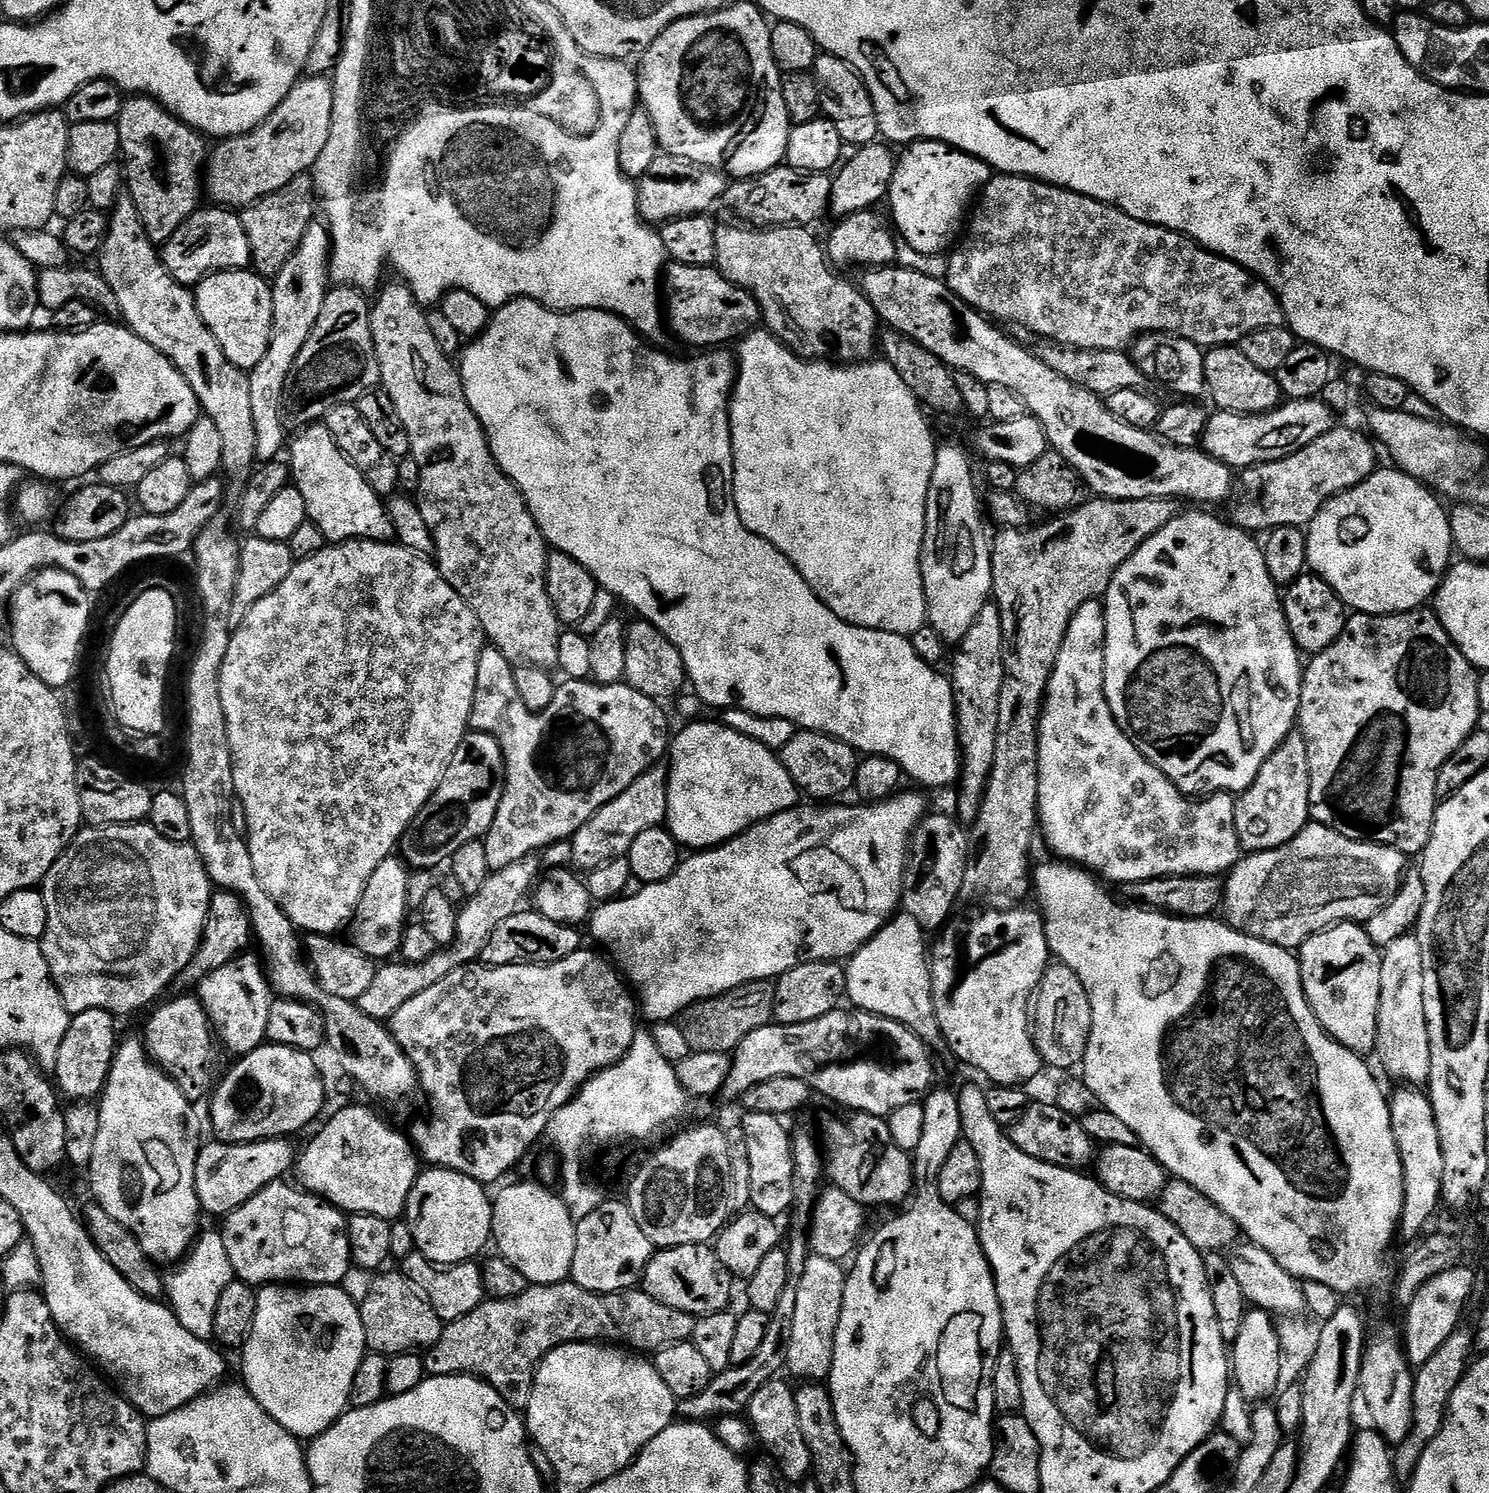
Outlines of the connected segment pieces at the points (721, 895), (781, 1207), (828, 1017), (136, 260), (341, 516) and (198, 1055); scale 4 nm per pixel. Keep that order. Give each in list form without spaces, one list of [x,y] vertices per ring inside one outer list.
[[[904,790],[888,800],[881,800],[879,804],[856,802],[856,805],[852,805],[832,802],[827,806],[812,806],[816,808],[797,806],[772,816],[769,820],[748,828],[742,835],[726,841],[725,844],[697,851],[689,855],[692,856],[689,860],[688,857],[681,859],[680,865],[676,867],[674,874],[670,874],[670,878],[657,884],[643,885],[639,889],[641,892],[633,891],[619,900],[601,903],[590,917],[592,936],[601,944],[599,947],[614,961],[615,967],[626,977],[627,983],[631,987],[632,984],[636,987],[634,996],[638,1001],[639,1011],[643,1019],[645,1016],[646,1019],[652,1020],[651,1022],[675,1021],[681,1012],[685,1012],[697,1000],[709,1000],[712,996],[721,996],[724,992],[755,980],[775,981],[799,964],[819,960],[847,961],[863,944],[870,942],[870,938],[874,938],[874,934],[878,934],[878,930],[882,930],[884,924],[901,911],[904,874],[908,871],[912,834],[929,811],[928,804],[924,801],[925,793],[920,792]]]
[[[744,1112],[739,1126],[746,1134],[750,1158],[750,1200],[755,1211],[773,1218],[787,1217],[794,1200],[794,1154],[790,1128],[774,1114]]]
[[[837,1010],[835,1012],[831,1012],[830,1014],[822,1014],[822,1018],[818,1018],[814,1022],[798,1022],[797,1024],[778,1024],[778,1023],[770,1023],[766,1026],[762,1026],[758,1030],[753,1030],[751,1034],[746,1034],[746,1038],[742,1038],[742,1042],[737,1046],[735,1052],[731,1053],[730,1063],[728,1066],[728,1077],[726,1078],[726,1082],[724,1083],[722,1089],[722,1096],[725,1096],[728,1100],[736,1100],[739,1101],[746,1094],[746,1090],[750,1090],[751,1087],[755,1086],[758,1082],[770,1082],[770,1078],[802,1078],[802,1082],[806,1082],[811,1086],[813,1093],[825,1096],[828,1100],[833,1100],[836,1104],[841,1104],[842,1107],[848,1108],[847,1110],[851,1110],[852,1112],[865,1112],[866,1114],[874,1114],[875,1116],[882,1116],[887,1118],[890,1113],[894,1110],[898,1110],[901,1106],[910,1106],[911,1104],[917,1103],[921,1098],[928,1095],[929,1092],[933,1091],[934,1083],[932,1084],[932,1079],[935,1078],[936,1072],[932,1069],[932,1056],[930,1053],[929,1045],[925,1044],[923,1040],[920,1039],[919,1036],[915,1036],[913,1032],[904,1024],[899,1024],[898,1022],[894,1022],[890,1018],[882,1018],[878,1014],[874,1014],[873,1012],[861,1012],[859,1010],[847,1010],[848,1012],[844,1012],[845,1010]]]
[[[121,191],[107,213],[107,218],[108,233],[98,253],[98,271],[100,277],[110,286],[110,290],[114,290],[114,298],[118,298],[119,319],[130,331],[138,334],[142,342],[150,342],[150,346],[154,346],[154,350],[162,353],[184,375],[186,382],[190,382],[190,390],[194,390],[198,398],[201,413],[216,423],[222,438],[223,475],[229,481],[232,479],[237,486],[247,484],[258,464],[258,434],[254,434],[254,413],[250,403],[248,372],[234,366],[230,358],[226,358],[222,346],[218,346],[218,338],[214,338],[206,322],[202,322],[202,314],[198,314],[196,309],[193,289],[178,283],[170,274],[170,270],[166,270],[166,266],[160,260],[157,245],[150,242],[150,234],[146,234],[146,226],[142,226],[142,217],[138,214],[138,206],[134,206],[134,198],[128,191]]]
[[[323,423],[309,424],[296,437],[291,437],[286,448],[286,463],[290,469],[291,483],[306,501],[308,519],[322,530],[329,544],[345,544],[347,540],[391,541],[394,526],[388,517],[385,501],[354,470],[334,442],[330,430]]]
[[[192,994],[176,995],[180,996],[174,997],[173,1000],[165,999],[159,1006],[151,1009],[152,1017],[144,1028],[142,1043],[148,1051],[148,1059],[180,1085],[188,1100],[199,1102],[203,1096],[205,1099],[214,1087],[212,1071],[216,1068],[217,1045],[210,1031],[208,1016],[204,1013],[199,999]]]

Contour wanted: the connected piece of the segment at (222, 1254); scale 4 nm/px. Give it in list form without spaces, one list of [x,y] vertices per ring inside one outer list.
[[[201,1231],[188,1255],[176,1270],[177,1272],[172,1277],[169,1275],[166,1280],[167,1303],[178,1318],[178,1322],[182,1322],[182,1326],[186,1326],[190,1334],[211,1341],[214,1330],[214,1309],[218,1306],[218,1298],[222,1295],[222,1290],[226,1290],[226,1286],[230,1286],[230,1282],[234,1279],[230,1258],[226,1254],[226,1242],[222,1242],[220,1231]]]

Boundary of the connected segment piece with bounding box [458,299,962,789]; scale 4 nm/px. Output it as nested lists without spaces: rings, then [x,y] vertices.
[[[512,300],[508,304],[504,304],[501,308],[495,309],[491,313],[488,321],[488,329],[481,336],[475,337],[471,341],[472,344],[463,349],[458,357],[458,371],[460,381],[464,387],[466,394],[466,402],[470,402],[470,410],[474,410],[474,414],[478,418],[478,422],[482,422],[482,430],[488,439],[490,450],[494,454],[494,458],[498,462],[498,466],[506,475],[518,486],[518,490],[522,494],[522,498],[526,502],[526,506],[530,510],[530,514],[534,518],[534,522],[538,522],[538,526],[542,530],[545,540],[555,551],[562,554],[570,554],[570,558],[574,558],[574,562],[582,562],[582,566],[586,566],[586,570],[590,570],[590,574],[596,579],[597,585],[603,591],[609,592],[621,605],[624,604],[628,608],[636,611],[635,615],[641,620],[650,622],[662,634],[666,634],[666,638],[670,638],[670,642],[674,642],[674,646],[678,648],[678,654],[682,654],[682,662],[686,666],[686,674],[688,675],[687,683],[690,685],[691,691],[700,697],[704,706],[709,709],[717,708],[723,710],[726,708],[741,708],[755,716],[777,716],[778,718],[786,718],[790,722],[794,722],[797,729],[807,730],[810,732],[824,732],[827,736],[832,736],[836,740],[846,742],[851,748],[856,749],[857,753],[867,754],[870,756],[885,756],[894,762],[898,762],[901,773],[905,777],[908,776],[912,780],[917,780],[925,789],[928,788],[944,788],[947,784],[955,785],[960,775],[962,767],[962,749],[960,746],[960,735],[956,732],[956,699],[952,693],[952,682],[947,675],[944,676],[933,665],[922,662],[922,658],[918,658],[918,654],[914,650],[911,639],[907,636],[899,636],[898,634],[890,634],[881,628],[863,628],[862,626],[854,626],[850,622],[846,622],[842,618],[838,618],[838,614],[834,614],[834,610],[830,610],[830,606],[826,606],[818,598],[818,594],[814,594],[814,590],[806,582],[806,578],[802,578],[802,574],[798,574],[798,570],[794,566],[794,562],[790,562],[790,558],[786,558],[786,554],[782,554],[782,550],[778,550],[778,546],[770,546],[770,542],[766,542],[766,538],[758,538],[758,534],[754,534],[750,530],[746,530],[746,526],[742,522],[742,518],[736,509],[734,502],[734,494],[732,493],[732,483],[734,482],[734,450],[732,449],[732,431],[730,430],[730,405],[732,402],[732,390],[736,386],[736,374],[738,371],[738,360],[735,355],[732,356],[728,350],[708,350],[703,354],[692,354],[689,360],[679,360],[676,356],[671,356],[668,352],[655,352],[651,348],[649,341],[641,336],[627,320],[620,316],[615,316],[613,312],[603,312],[602,310],[578,310],[577,312],[556,312],[553,308],[547,308],[545,304],[540,304],[536,300]]]

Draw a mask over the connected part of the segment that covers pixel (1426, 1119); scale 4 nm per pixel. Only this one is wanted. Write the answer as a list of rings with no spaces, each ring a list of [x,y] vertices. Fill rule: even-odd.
[[[1400,1086],[1396,1093],[1391,1093],[1388,1109],[1390,1122],[1394,1130],[1394,1140],[1398,1142],[1398,1150],[1402,1158],[1402,1174],[1404,1175],[1404,1205],[1398,1225],[1401,1237],[1405,1236],[1408,1242],[1415,1241],[1425,1231],[1428,1219],[1436,1212],[1436,1207],[1441,1207],[1441,1192],[1443,1190],[1443,1158],[1441,1139],[1438,1134],[1438,1123],[1434,1118],[1434,1106],[1428,1099],[1427,1091],[1416,1086]]]

